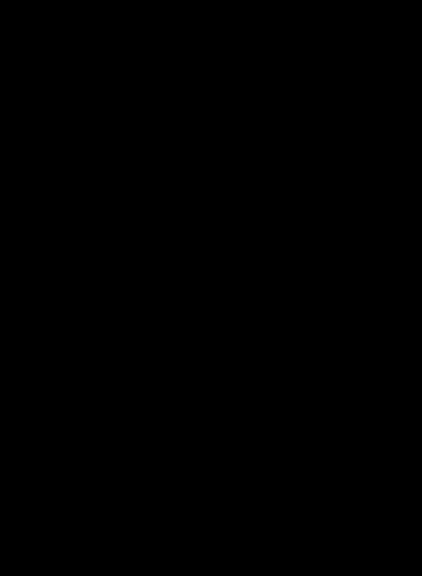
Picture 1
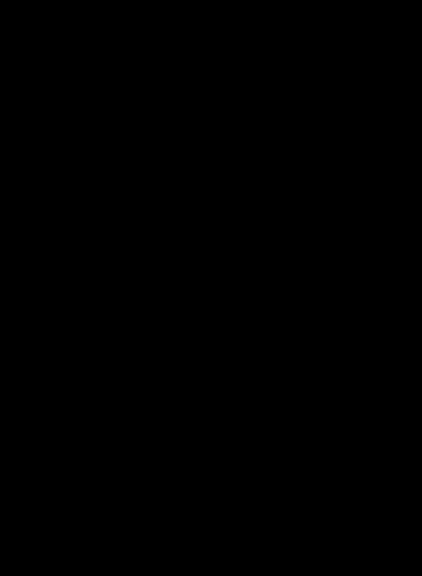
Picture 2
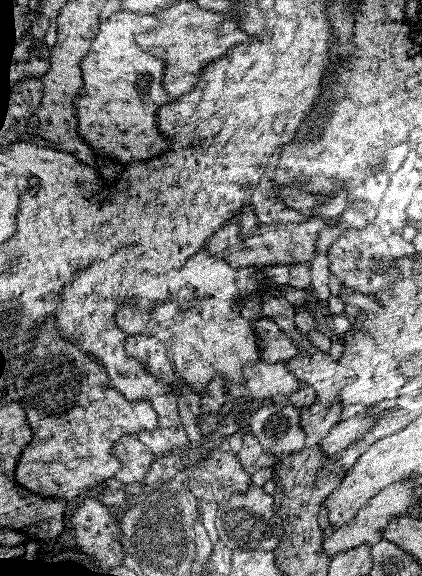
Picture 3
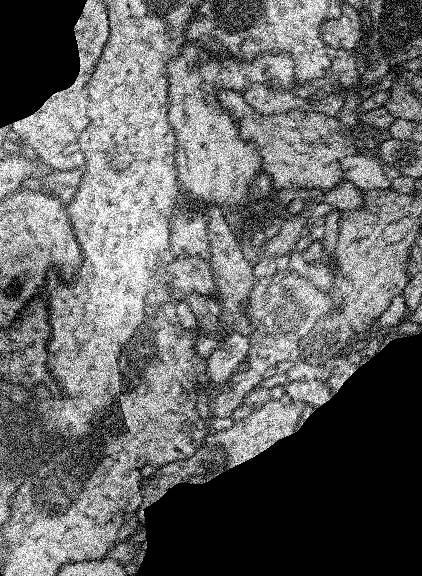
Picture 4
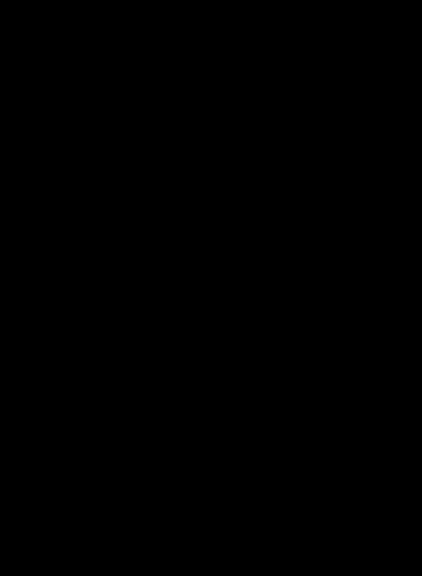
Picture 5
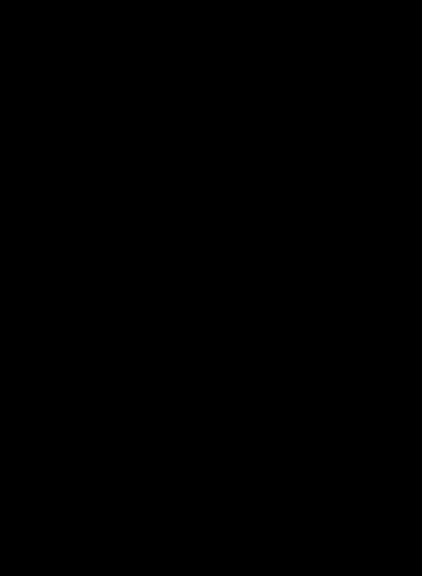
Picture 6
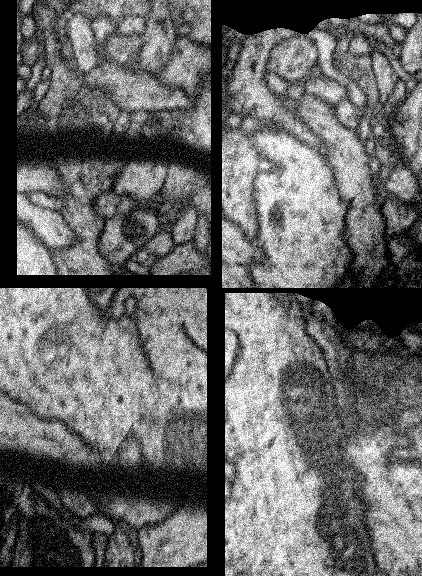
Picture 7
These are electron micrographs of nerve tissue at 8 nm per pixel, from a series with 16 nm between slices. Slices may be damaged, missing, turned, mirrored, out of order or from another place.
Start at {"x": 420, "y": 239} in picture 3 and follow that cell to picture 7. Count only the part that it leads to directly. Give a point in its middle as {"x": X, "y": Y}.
{"x": 23, "y": 103}

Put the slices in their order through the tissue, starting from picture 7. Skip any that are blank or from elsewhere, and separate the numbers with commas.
7, 4, 3

